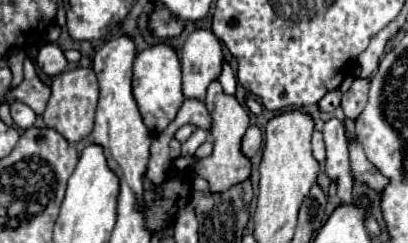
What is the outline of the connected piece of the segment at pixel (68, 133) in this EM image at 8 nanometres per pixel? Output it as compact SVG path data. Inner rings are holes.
M79 67L79 69L73 69L73 71L61 73L53 79L51 99L49 99L47 109L43 113L43 121L45 121L47 127L51 127L59 135L63 135L69 143L81 141L93 129L97 99L99 99L99 85L97 85L97 77L95 77L91 67L87 67L87 69Z

